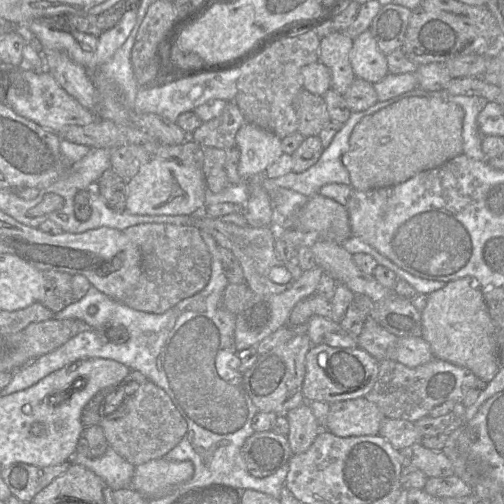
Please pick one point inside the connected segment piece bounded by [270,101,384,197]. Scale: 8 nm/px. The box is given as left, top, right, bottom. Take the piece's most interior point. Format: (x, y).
(329, 168)

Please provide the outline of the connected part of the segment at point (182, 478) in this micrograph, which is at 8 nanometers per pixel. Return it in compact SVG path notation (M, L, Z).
M150 460L135 467L131 487L147 500L162 498L190 480L194 465L190 461Z

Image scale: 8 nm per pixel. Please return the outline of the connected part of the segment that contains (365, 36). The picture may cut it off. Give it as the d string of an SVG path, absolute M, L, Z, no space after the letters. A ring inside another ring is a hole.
M370 30L354 38L350 63L355 77L372 84L381 81L389 73L387 56L379 50Z

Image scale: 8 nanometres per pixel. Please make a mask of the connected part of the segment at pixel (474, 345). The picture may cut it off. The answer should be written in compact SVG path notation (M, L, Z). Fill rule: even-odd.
M461 278L448 282L443 288L427 295L427 304L421 312L421 322L421 337L430 346L434 358L464 367L486 383L496 376L501 365L498 359L495 327L484 300L484 292L474 285L472 279Z

